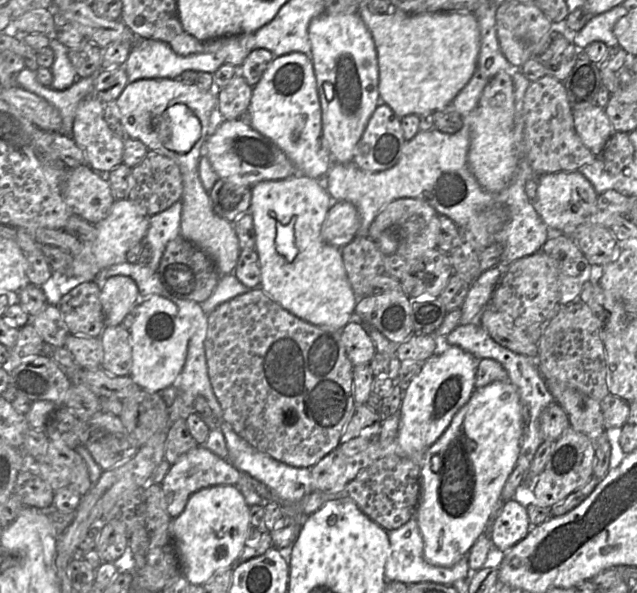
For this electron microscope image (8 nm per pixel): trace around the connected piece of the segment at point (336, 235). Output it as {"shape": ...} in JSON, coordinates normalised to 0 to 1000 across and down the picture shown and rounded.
{"shape":[[[521,339],[505,378],[504,400],[513,411],[537,418],[559,400],[564,383],[564,359],[553,342]]]}

